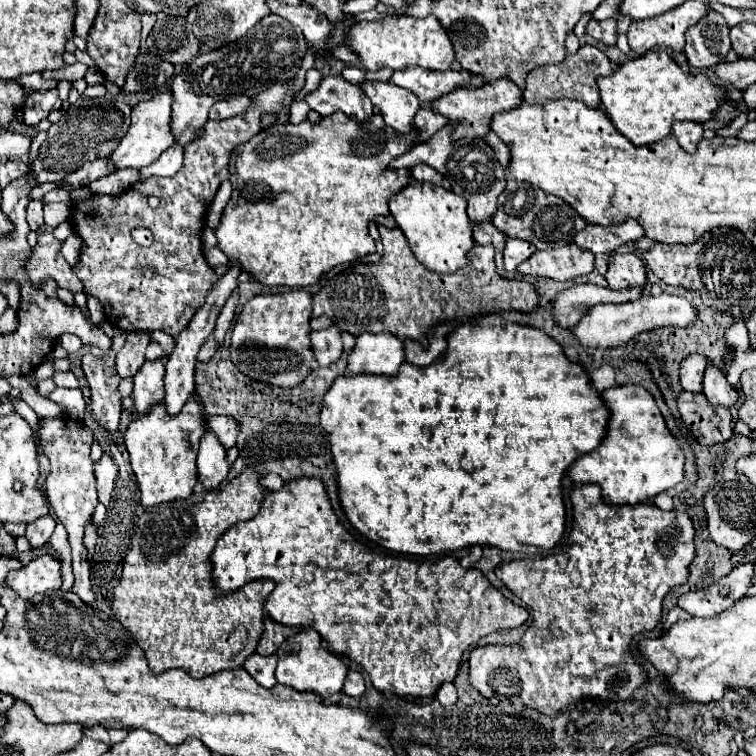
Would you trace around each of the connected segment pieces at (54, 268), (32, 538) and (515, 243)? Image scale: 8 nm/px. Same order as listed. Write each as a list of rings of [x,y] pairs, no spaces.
[[[51,231],[39,233],[33,255],[27,261],[27,269],[33,287],[39,287],[47,277],[53,277],[59,287],[69,289],[71,293],[83,291],[83,283],[73,275],[71,265],[61,255],[61,241],[57,241]]]
[[[49,515],[39,517],[37,521],[33,521],[33,523],[27,525],[25,537],[27,537],[27,541],[29,541],[29,545],[31,545],[33,551],[41,549],[41,547],[45,547],[49,543],[49,539],[51,539],[51,535],[55,531],[55,525],[57,525],[55,519],[49,517]]]
[[[507,239],[505,251],[503,251],[503,257],[505,257],[505,269],[507,269],[507,271],[517,269],[517,265],[523,263],[525,259],[529,259],[533,253],[535,253],[533,245],[529,245],[529,243],[521,241],[521,239]]]

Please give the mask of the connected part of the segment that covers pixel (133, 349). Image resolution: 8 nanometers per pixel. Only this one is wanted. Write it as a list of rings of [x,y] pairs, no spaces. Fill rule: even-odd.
[[[129,333],[123,349],[115,357],[115,369],[121,377],[133,377],[145,363],[145,347],[151,341],[149,333]]]

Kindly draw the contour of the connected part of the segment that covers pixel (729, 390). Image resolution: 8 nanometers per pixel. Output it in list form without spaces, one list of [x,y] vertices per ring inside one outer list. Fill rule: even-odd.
[[[707,365],[705,369],[705,377],[703,377],[703,393],[709,399],[709,403],[713,405],[725,405],[725,407],[733,407],[737,401],[737,391],[735,387],[727,381],[725,371],[715,367],[715,365]]]

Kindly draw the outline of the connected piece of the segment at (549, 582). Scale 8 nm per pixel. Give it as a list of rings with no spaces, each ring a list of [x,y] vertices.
[[[581,485],[577,489],[571,491],[571,501],[573,501],[573,529],[571,529],[571,547],[565,553],[559,555],[547,555],[547,557],[539,557],[539,559],[521,559],[521,561],[509,561],[503,563],[495,569],[497,577],[529,607],[531,611],[531,623],[529,629],[525,631],[523,639],[515,645],[483,645],[471,651],[469,655],[469,673],[471,673],[471,685],[483,693],[487,699],[493,701],[509,701],[509,703],[521,703],[529,709],[537,709],[541,713],[559,713],[569,705],[581,703],[583,699],[591,697],[593,701],[599,701],[601,705],[609,705],[609,703],[617,703],[617,701],[627,701],[631,699],[631,695],[649,683],[649,673],[643,669],[643,665],[639,665],[639,661],[635,659],[635,655],[631,653],[631,641],[637,633],[643,631],[651,631],[659,619],[661,619],[661,603],[665,599],[665,595],[677,587],[683,585],[689,579],[689,567],[695,559],[695,527],[693,521],[689,517],[689,513],[683,511],[663,511],[657,505],[651,503],[641,503],[641,505],[605,505],[605,499],[601,497],[601,487],[599,485]]]

